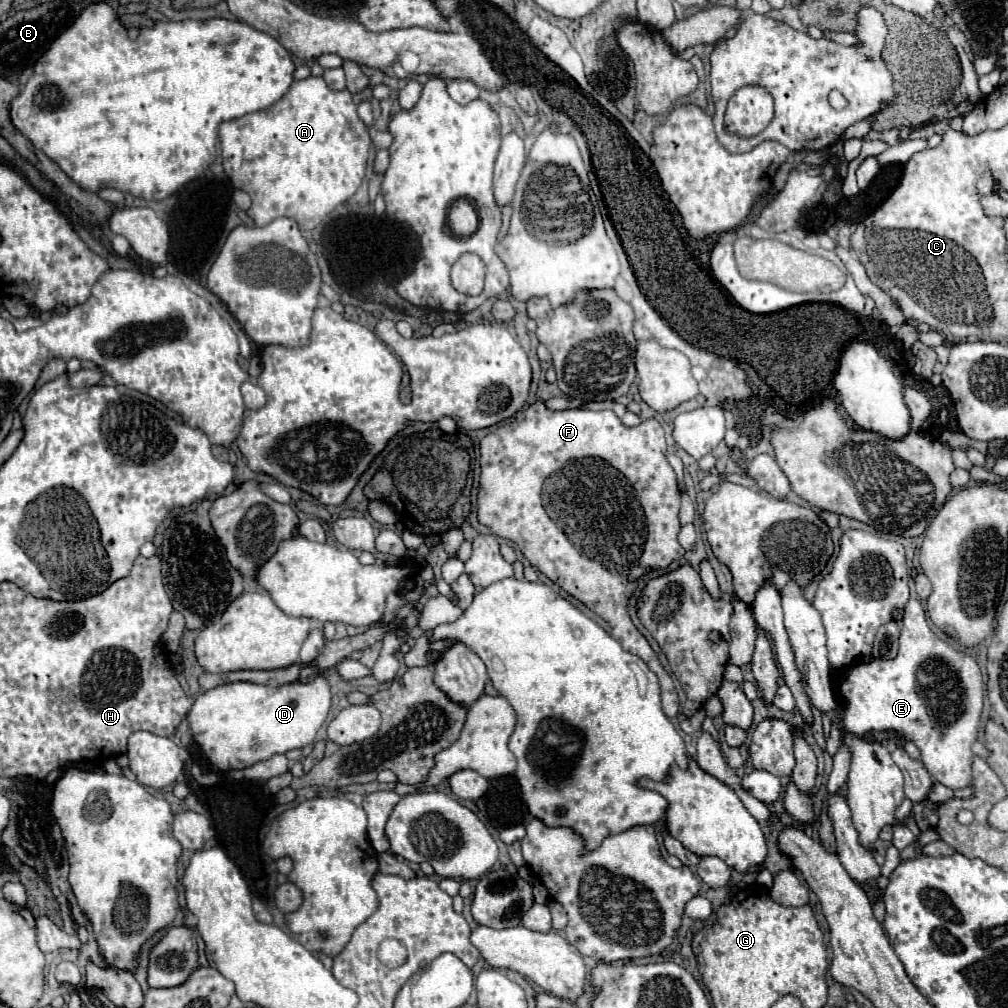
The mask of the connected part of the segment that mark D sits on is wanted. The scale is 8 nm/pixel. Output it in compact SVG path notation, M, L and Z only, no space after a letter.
M315 676L307 682L293 682L283 686L263 686L253 682L231 682L221 684L205 694L197 696L189 710L189 726L195 742L199 744L205 758L219 770L245 770L257 762L269 760L273 754L285 754L287 750L303 748L315 740L315 734L327 720L331 708L331 684L325 676Z

